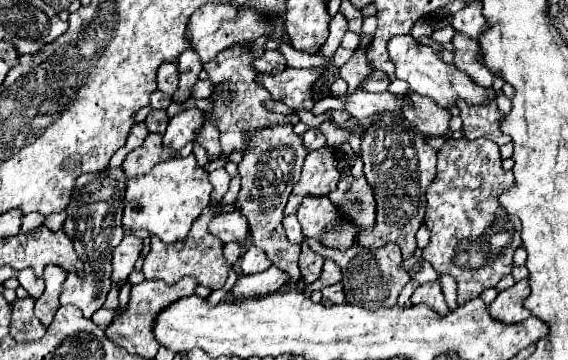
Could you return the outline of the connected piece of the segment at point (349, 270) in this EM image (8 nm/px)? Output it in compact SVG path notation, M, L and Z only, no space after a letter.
M307 240L307 242L311 246L311 250L315 250L323 258L329 258L341 266L343 286L345 286L345 294L347 294L349 304L355 304L355 306L361 306L367 310L379 310L383 306L393 308L397 304L399 292L411 280L403 268L401 250L395 244L385 244L377 250L355 246L355 250L339 252L339 250L323 250L323 246L319 246L319 242L315 242L315 240Z

